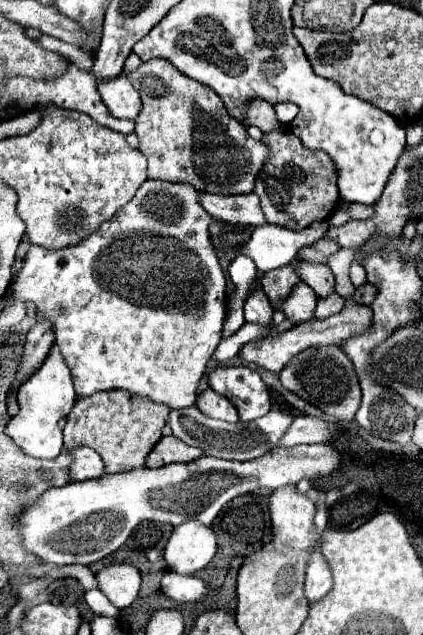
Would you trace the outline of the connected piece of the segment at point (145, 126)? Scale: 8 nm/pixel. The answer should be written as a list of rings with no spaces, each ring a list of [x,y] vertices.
[[[152,58],[142,62],[136,72],[124,72],[142,98],[142,110],[136,116],[136,134],[140,138],[140,150],[148,158],[148,178],[168,182],[188,182],[200,192],[210,194],[248,194],[254,190],[254,182],[262,166],[272,156],[272,150],[248,136],[246,126],[230,118],[224,110],[220,96],[208,86],[198,84],[184,76],[176,66],[166,60]]]

